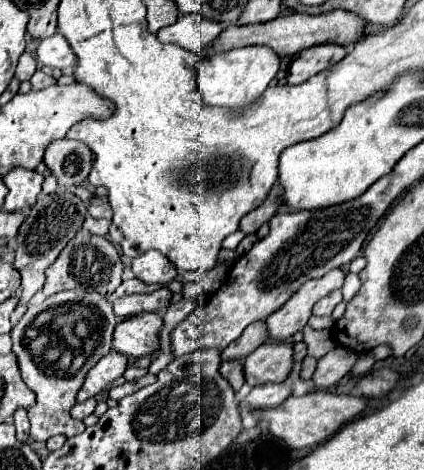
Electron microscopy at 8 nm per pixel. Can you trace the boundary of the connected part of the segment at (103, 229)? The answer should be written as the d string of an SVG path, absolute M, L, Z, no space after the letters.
M88 215L84 221L84 229L88 229L92 235L106 235L108 227L110 227L108 219L94 219Z

